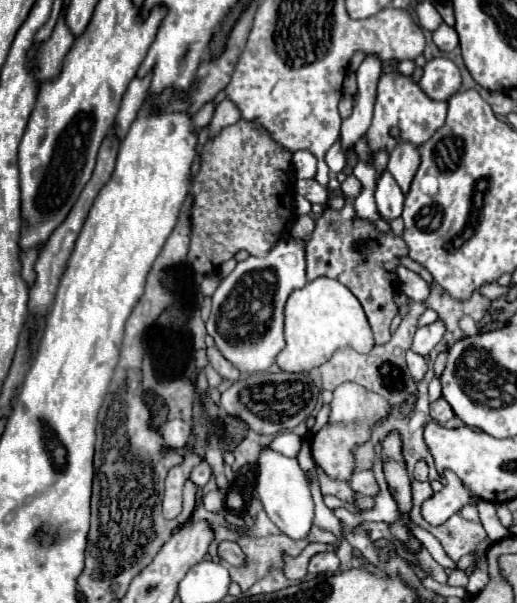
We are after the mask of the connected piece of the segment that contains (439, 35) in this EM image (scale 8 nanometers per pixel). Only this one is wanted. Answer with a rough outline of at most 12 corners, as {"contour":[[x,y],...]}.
{"contour":[[445,22],[433,32],[433,42],[451,52],[459,44],[457,30]]}

